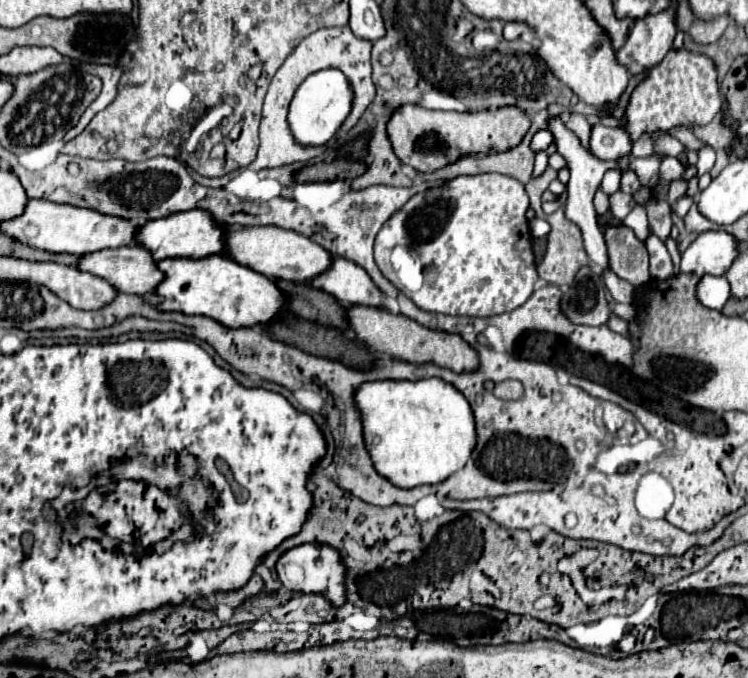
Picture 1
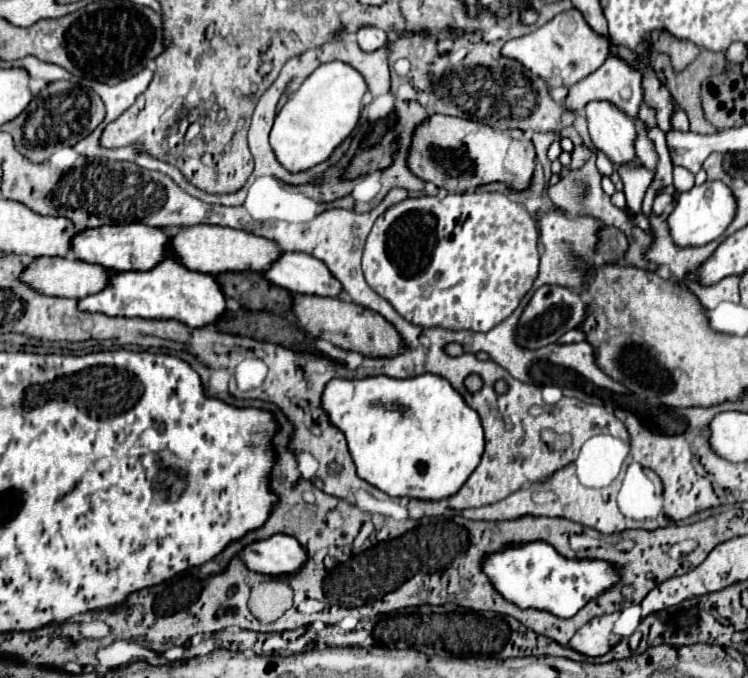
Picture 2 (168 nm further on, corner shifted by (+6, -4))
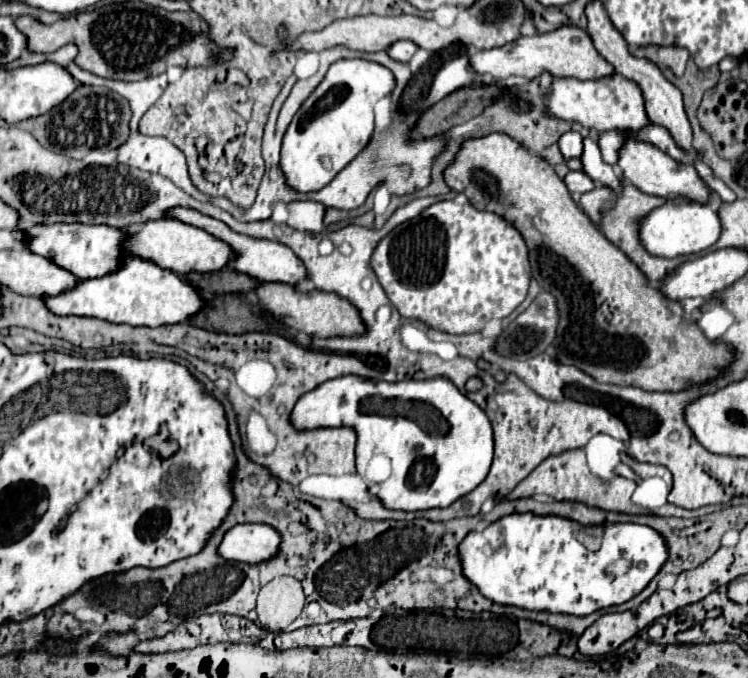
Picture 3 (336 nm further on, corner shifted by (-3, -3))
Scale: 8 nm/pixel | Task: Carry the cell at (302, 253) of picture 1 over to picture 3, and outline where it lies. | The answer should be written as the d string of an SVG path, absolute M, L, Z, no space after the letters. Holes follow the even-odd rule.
M165 218L145 224L141 232L135 232L131 240L125 244L125 248L145 260L153 260L155 264L161 264L163 268L169 268L181 276L189 272L217 272L229 268L229 262L237 258L237 252L221 238L205 232L203 228L185 224L177 218Z

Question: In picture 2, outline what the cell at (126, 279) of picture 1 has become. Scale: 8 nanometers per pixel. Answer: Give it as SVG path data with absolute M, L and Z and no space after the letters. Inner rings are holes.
M72 255L68 257L40 257L36 259L34 265L26 267L20 275L20 281L24 281L26 285L32 285L32 289L36 289L38 293L44 295L52 295L52 297L72 297L72 299L80 299L92 293L98 293L100 289L104 289L104 285L108 285L108 277L110 271L100 267L100 265L90 265L84 261L76 261Z

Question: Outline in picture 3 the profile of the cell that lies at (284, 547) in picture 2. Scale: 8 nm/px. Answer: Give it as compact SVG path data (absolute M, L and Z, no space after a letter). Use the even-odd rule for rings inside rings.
M239 524L231 528L219 554L225 560L237 560L245 564L261 564L273 560L281 550L281 534L267 524Z

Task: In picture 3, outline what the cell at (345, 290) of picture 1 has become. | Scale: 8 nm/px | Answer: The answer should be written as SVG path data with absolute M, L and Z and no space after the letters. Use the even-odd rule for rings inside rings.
M173 208L173 212L169 212L169 218L177 218L185 224L193 224L197 228L205 228L205 232L213 234L213 236L221 236L221 240L225 240L235 252L237 252L237 260L233 260L231 268L239 270L239 272L245 272L249 274L251 278L257 278L259 282L283 282L283 284L297 284L297 282L303 282L307 280L307 268L305 264L299 260L299 256L287 248L285 244L279 244L279 242L273 242L273 240L253 240L249 236L243 236L243 234L237 234L233 230L229 230L223 222L215 220L215 218L209 218L209 216L203 216L199 212L193 212L193 210L187 210L187 208Z

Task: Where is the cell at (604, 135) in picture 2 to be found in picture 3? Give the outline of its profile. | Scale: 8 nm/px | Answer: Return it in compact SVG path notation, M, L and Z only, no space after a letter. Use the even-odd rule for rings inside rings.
M629 130L627 140L619 148L617 164L621 166L625 180L629 180L633 186L637 186L645 194L655 194L655 196L663 196L663 198L669 194L673 194L673 196L681 194L681 196L687 196L689 200L695 200L695 202L709 200L709 188L703 184L703 180L699 178L693 164L677 164L669 154L661 152L657 146L637 140L633 130Z

